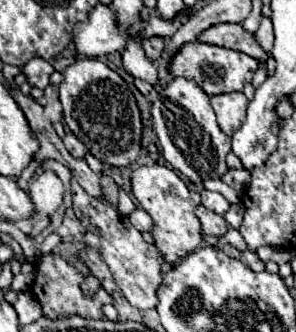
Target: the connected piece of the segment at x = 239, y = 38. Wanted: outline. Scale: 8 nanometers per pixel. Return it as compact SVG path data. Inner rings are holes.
M215 24L199 34L199 42L209 42L225 48L245 52L257 60L267 60L269 54L259 46L255 34L247 32L241 24Z

